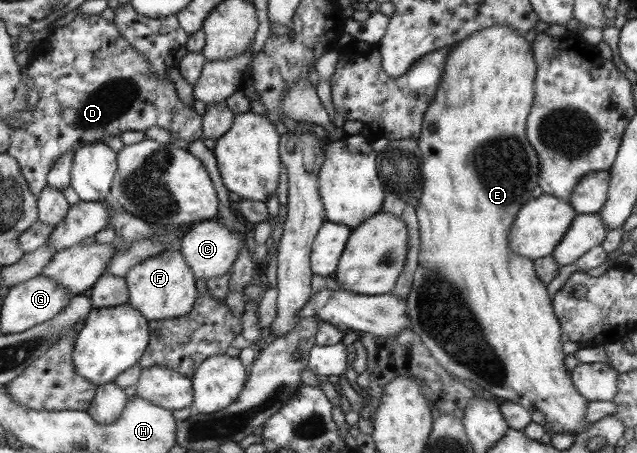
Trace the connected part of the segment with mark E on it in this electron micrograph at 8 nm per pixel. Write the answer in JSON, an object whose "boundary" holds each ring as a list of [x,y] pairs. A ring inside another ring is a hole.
{"boundary":[[[494,25],[460,41],[459,45],[449,47],[449,59],[446,60],[441,85],[425,113],[421,136],[416,139],[422,158],[420,175],[422,175],[423,185],[419,203],[415,208],[419,221],[421,250],[413,286],[405,300],[408,302],[409,317],[412,319],[411,330],[420,336],[424,345],[432,351],[432,355],[442,363],[442,367],[446,368],[446,371],[460,379],[469,379],[477,383],[482,389],[494,397],[499,397],[504,402],[514,402],[528,409],[532,416],[532,422],[544,428],[545,433],[549,433],[551,437],[562,432],[570,433],[576,437],[587,427],[586,409],[589,401],[578,393],[578,389],[573,383],[572,374],[564,364],[567,354],[562,351],[562,341],[560,341],[563,332],[560,329],[561,322],[560,318],[554,315],[556,310],[552,309],[553,301],[546,293],[546,284],[537,276],[533,260],[522,257],[520,253],[514,253],[509,241],[513,221],[516,220],[517,213],[523,206],[520,203],[526,203],[528,199],[532,198],[532,189],[536,185],[540,185],[541,181],[540,158],[538,153],[534,153],[530,143],[526,141],[526,123],[536,99],[536,75],[537,62],[533,53],[533,45],[508,25]]]}

